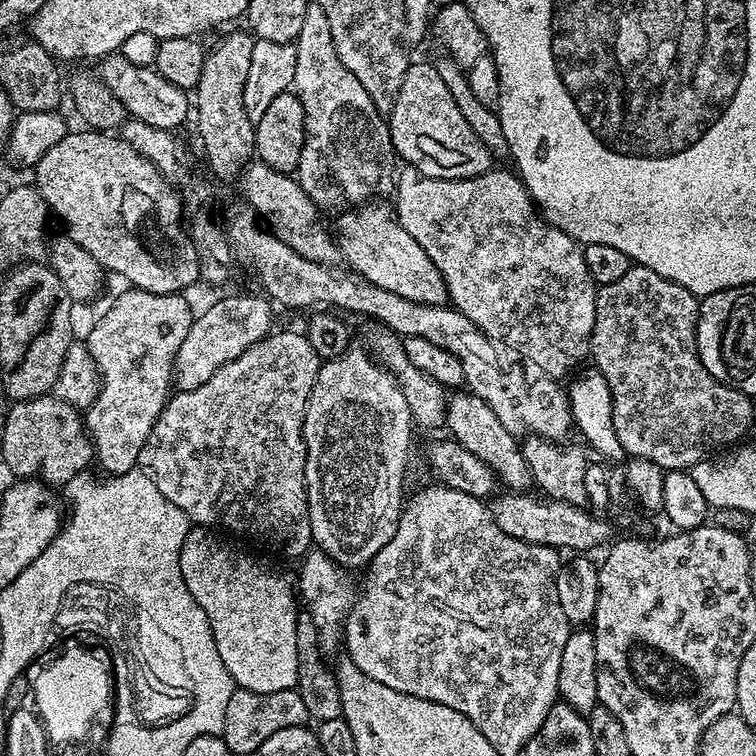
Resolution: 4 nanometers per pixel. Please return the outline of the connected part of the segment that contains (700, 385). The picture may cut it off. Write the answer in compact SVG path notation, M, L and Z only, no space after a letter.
M634 266L618 282L596 289L590 360L606 378L613 396L614 434L629 457L649 460L662 470L691 469L711 453L711 448L723 449L743 441L752 424L753 397L715 380L702 366L696 345L699 313L700 300L694 293L649 268Z

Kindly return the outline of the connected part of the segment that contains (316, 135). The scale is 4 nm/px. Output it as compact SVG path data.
M309 3L306 19L302 21L302 30L298 30L298 38L294 43L296 61L292 88L302 102L302 110L306 114L302 158L298 158L294 173L297 182L320 210L340 210L345 206L359 206L387 197L384 195L393 191L394 177L398 172L398 157L396 147L392 145L388 121L374 106L362 82L358 82L358 78L354 78L354 74L350 74L350 70L342 66L342 58L338 58L338 50L334 50L334 34L330 30L330 21L326 14L322 14L322 6Z

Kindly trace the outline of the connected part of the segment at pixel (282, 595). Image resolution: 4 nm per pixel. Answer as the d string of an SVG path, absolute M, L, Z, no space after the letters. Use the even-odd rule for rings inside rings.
M208 526L189 527L186 542L182 542L180 565L182 578L186 578L190 594L194 594L194 602L206 610L206 618L214 634L214 646L218 646L218 655L222 657L233 685L254 690L258 694L274 694L274 690L295 688L298 678L298 592L293 577L291 580L274 565L235 548L230 541L223 540L216 530Z

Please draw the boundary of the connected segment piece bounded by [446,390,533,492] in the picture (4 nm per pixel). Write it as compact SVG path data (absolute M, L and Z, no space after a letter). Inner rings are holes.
M456 390L447 397L447 421L446 428L452 432L451 439L457 440L470 454L482 458L486 466L490 466L496 474L497 481L505 489L513 492L523 492L533 487L532 475L526 466L526 458L520 453L521 441L502 426L501 420L472 392Z

